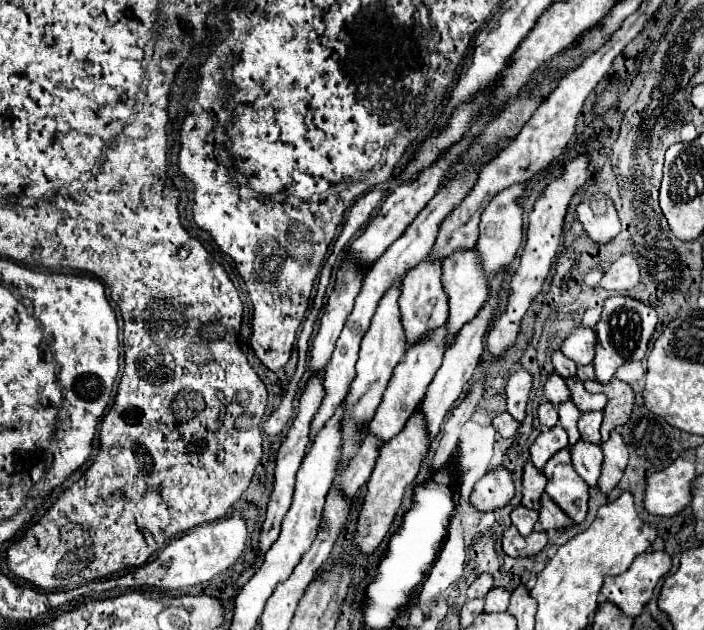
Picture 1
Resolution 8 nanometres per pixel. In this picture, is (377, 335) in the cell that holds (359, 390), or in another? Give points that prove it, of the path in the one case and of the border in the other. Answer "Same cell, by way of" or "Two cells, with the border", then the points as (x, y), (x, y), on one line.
Same cell, by way of (372, 358)

